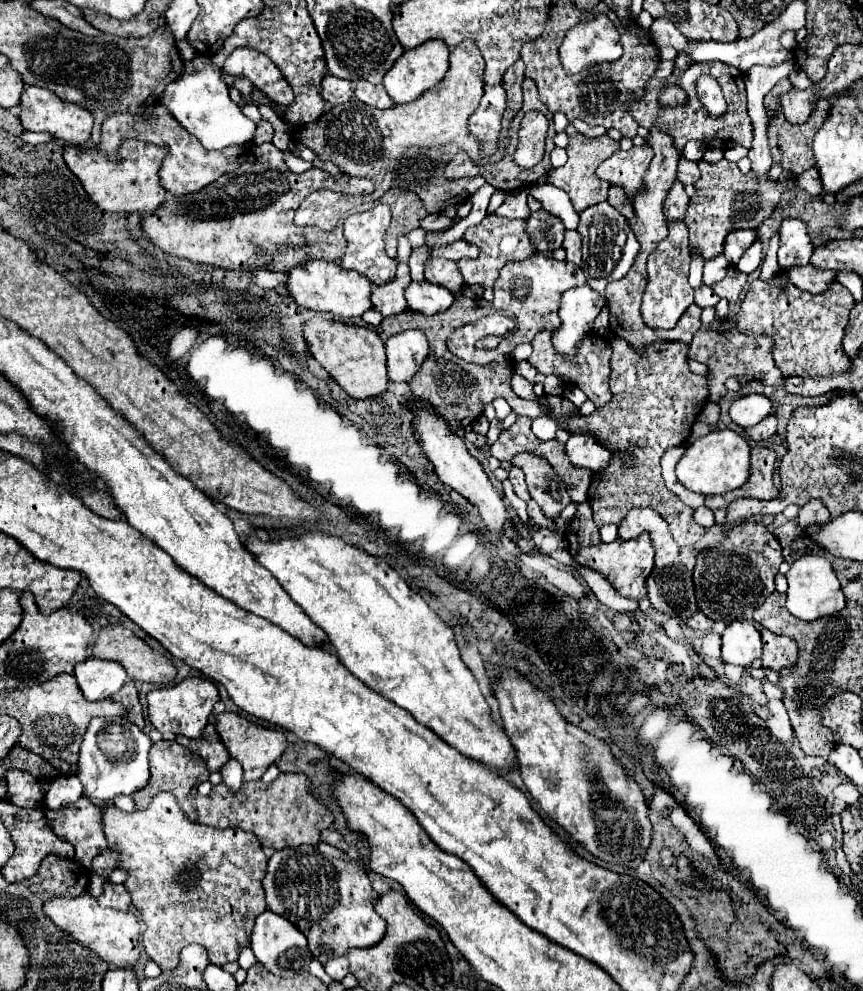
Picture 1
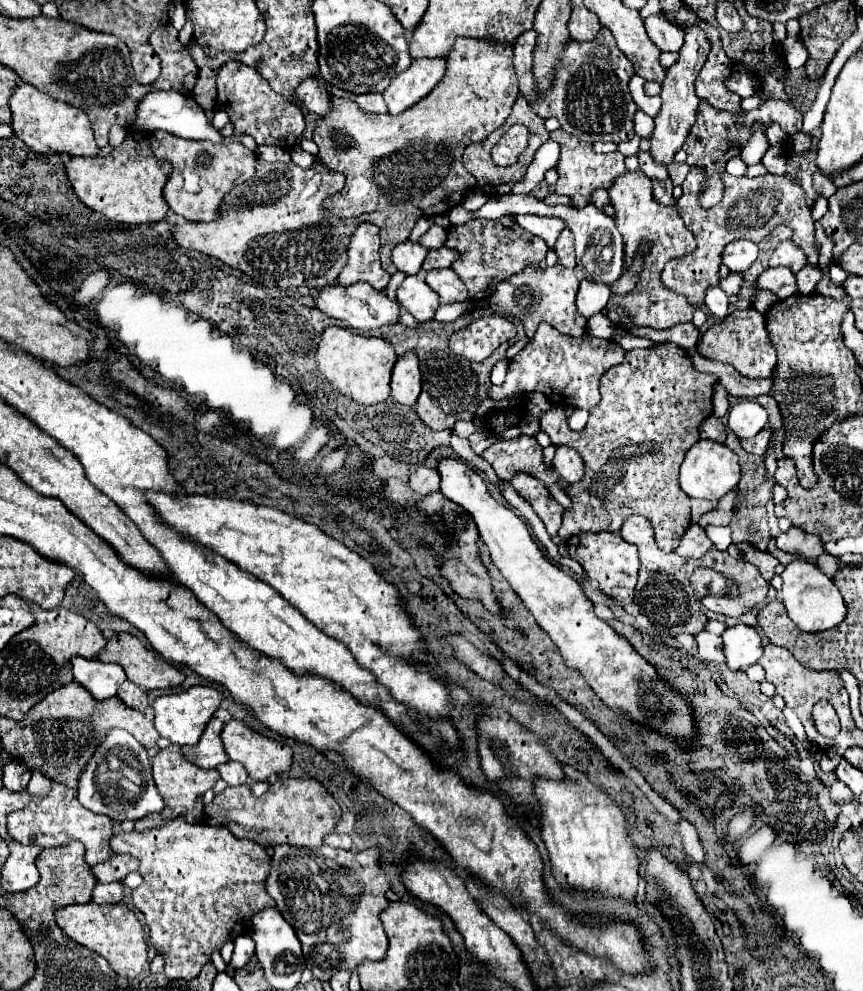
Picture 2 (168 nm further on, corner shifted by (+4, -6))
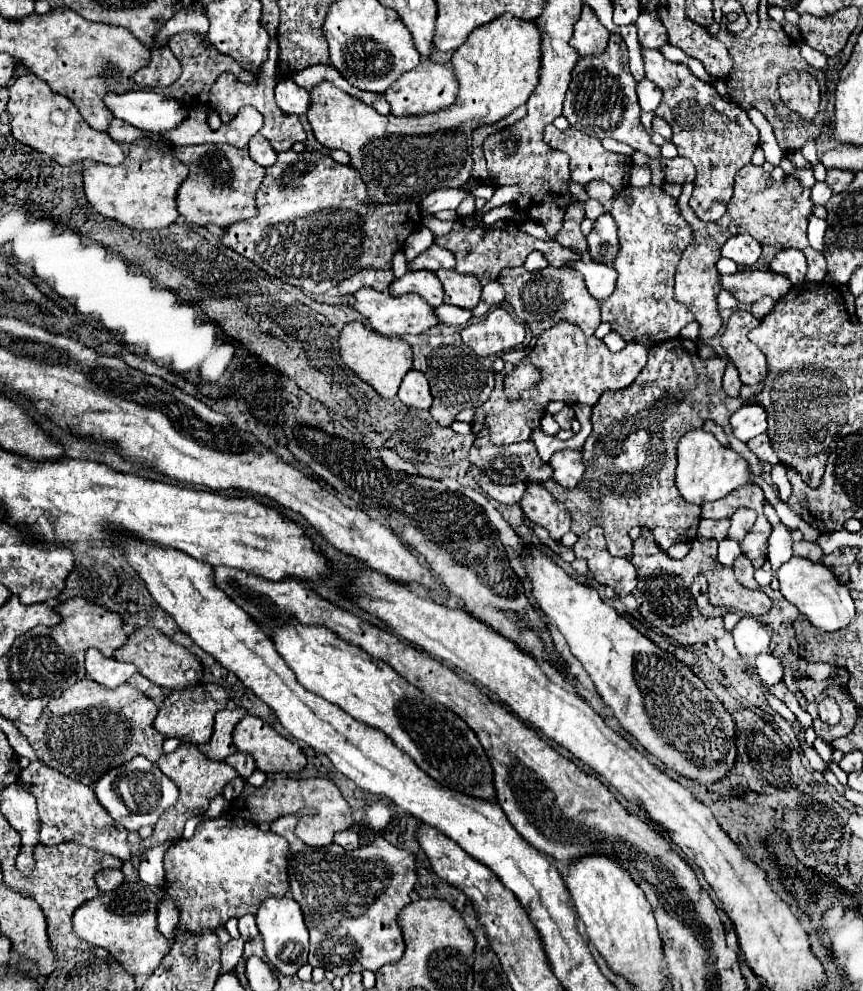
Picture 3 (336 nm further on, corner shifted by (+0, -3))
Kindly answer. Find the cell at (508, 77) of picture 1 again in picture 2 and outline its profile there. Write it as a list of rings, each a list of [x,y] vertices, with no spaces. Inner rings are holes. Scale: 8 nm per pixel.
[[[459,38],[447,54],[443,82],[417,102],[417,106],[399,116],[367,114],[351,100],[333,98],[331,112],[319,118],[313,132],[313,142],[319,146],[317,158],[332,170],[338,164],[355,164],[355,170],[347,172],[345,188],[325,200],[323,210],[351,218],[389,204],[411,202],[425,216],[447,214],[477,186],[475,178],[463,168],[463,150],[469,144],[483,142],[493,130],[501,128],[511,114],[517,94],[511,46]]]

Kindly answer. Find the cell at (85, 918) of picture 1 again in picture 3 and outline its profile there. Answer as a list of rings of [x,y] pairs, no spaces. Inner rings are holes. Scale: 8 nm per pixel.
[[[131,881],[131,883],[123,883],[117,891],[107,891],[107,893],[99,893],[95,899],[83,903],[75,915],[73,915],[73,931],[89,941],[91,945],[103,947],[107,949],[129,975],[147,975],[153,973],[159,965],[161,959],[169,953],[169,941],[163,937],[163,933],[159,933],[159,925],[157,925],[157,905],[159,905],[159,895],[155,889],[147,887],[145,893],[145,885],[139,881]]]

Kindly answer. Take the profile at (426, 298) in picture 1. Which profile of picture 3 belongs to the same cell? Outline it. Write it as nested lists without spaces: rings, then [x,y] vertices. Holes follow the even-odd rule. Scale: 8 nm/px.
[[[407,271],[401,279],[395,279],[389,285],[389,293],[391,295],[419,293],[433,307],[439,307],[443,303],[441,281],[431,271]]]

